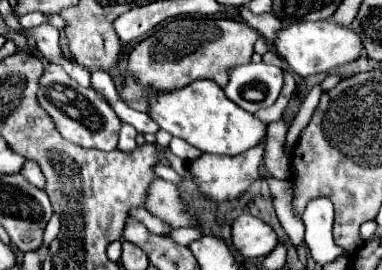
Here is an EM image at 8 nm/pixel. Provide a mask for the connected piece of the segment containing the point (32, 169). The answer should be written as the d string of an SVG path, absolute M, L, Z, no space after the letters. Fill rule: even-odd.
M27 161L27 163L25 163L25 167L23 167L23 177L25 177L31 185L35 185L37 189L45 189L45 177L43 177L43 173L41 173L41 169L39 169L39 165L37 165L35 161Z

